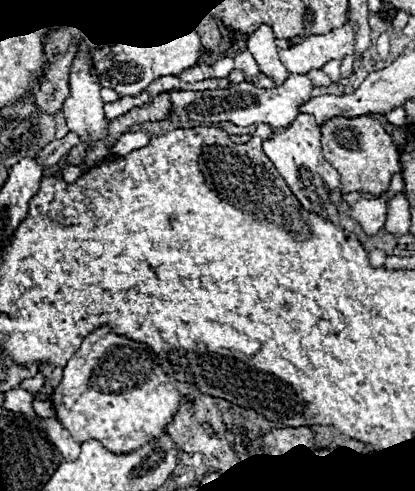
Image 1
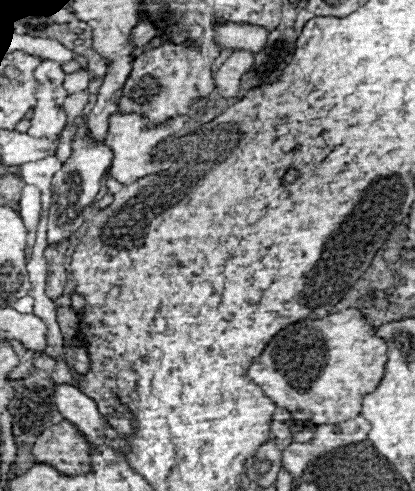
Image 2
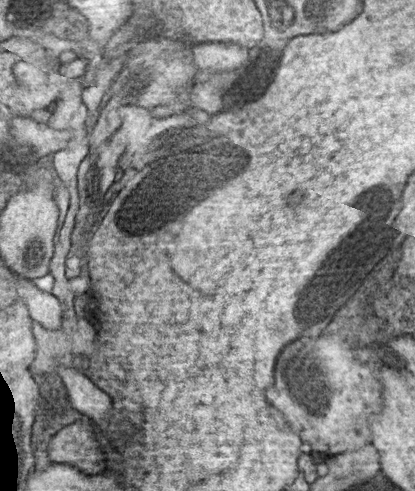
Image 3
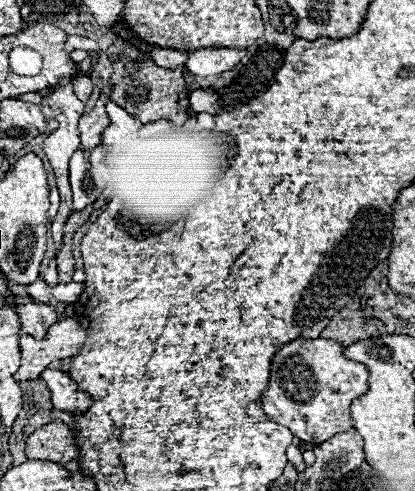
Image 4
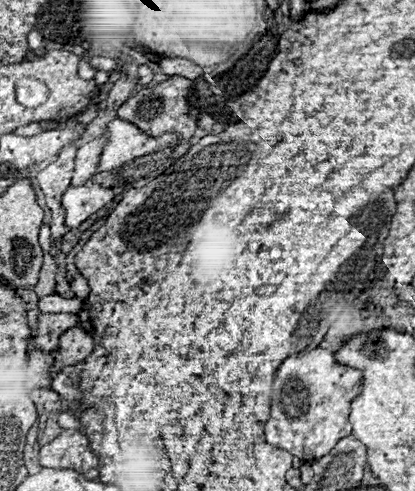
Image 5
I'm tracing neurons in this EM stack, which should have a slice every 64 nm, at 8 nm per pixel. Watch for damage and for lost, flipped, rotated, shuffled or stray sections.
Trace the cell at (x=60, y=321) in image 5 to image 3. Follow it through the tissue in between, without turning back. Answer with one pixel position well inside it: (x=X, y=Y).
(x=3, y=288)

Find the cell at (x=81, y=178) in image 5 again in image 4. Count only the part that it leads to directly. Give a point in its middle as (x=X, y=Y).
(x=91, y=128)

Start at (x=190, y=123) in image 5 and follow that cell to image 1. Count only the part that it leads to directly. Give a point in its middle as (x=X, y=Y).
(x=365, y=159)

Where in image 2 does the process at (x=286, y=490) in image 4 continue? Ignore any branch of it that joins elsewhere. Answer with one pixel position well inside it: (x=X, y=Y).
(x=263, y=467)

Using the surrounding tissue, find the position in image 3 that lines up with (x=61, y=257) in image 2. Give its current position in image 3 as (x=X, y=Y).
(x=83, y=240)

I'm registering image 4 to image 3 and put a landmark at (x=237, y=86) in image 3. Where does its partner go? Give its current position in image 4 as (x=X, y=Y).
(x=238, y=83)

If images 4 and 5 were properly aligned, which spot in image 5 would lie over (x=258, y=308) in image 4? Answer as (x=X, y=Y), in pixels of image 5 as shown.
(x=265, y=319)

